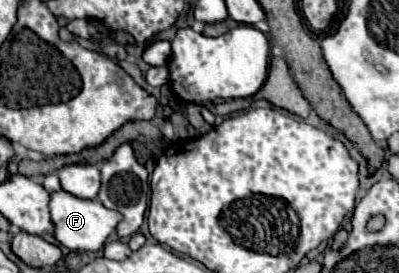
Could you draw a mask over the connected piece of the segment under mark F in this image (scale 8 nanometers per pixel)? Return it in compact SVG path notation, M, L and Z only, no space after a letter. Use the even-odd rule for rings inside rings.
M64 189L50 193L50 219L54 225L54 239L68 247L70 251L98 251L104 247L110 233L120 223L122 215L118 211L106 209L98 199L80 199Z

